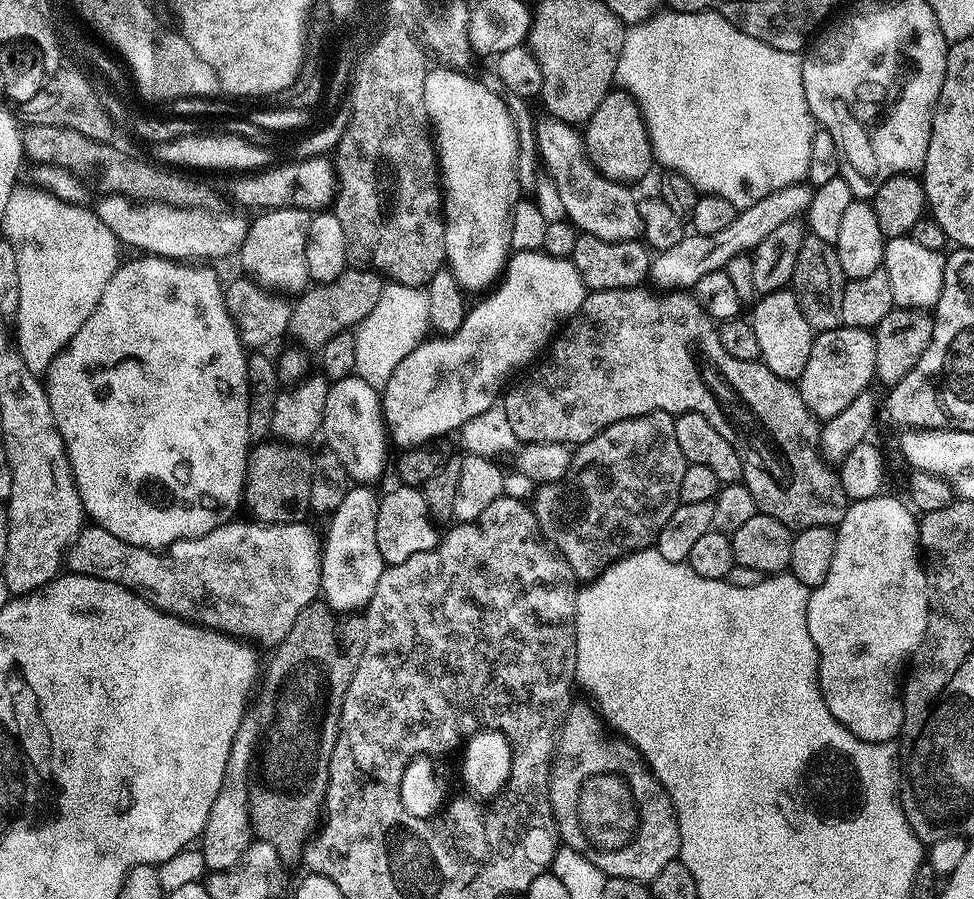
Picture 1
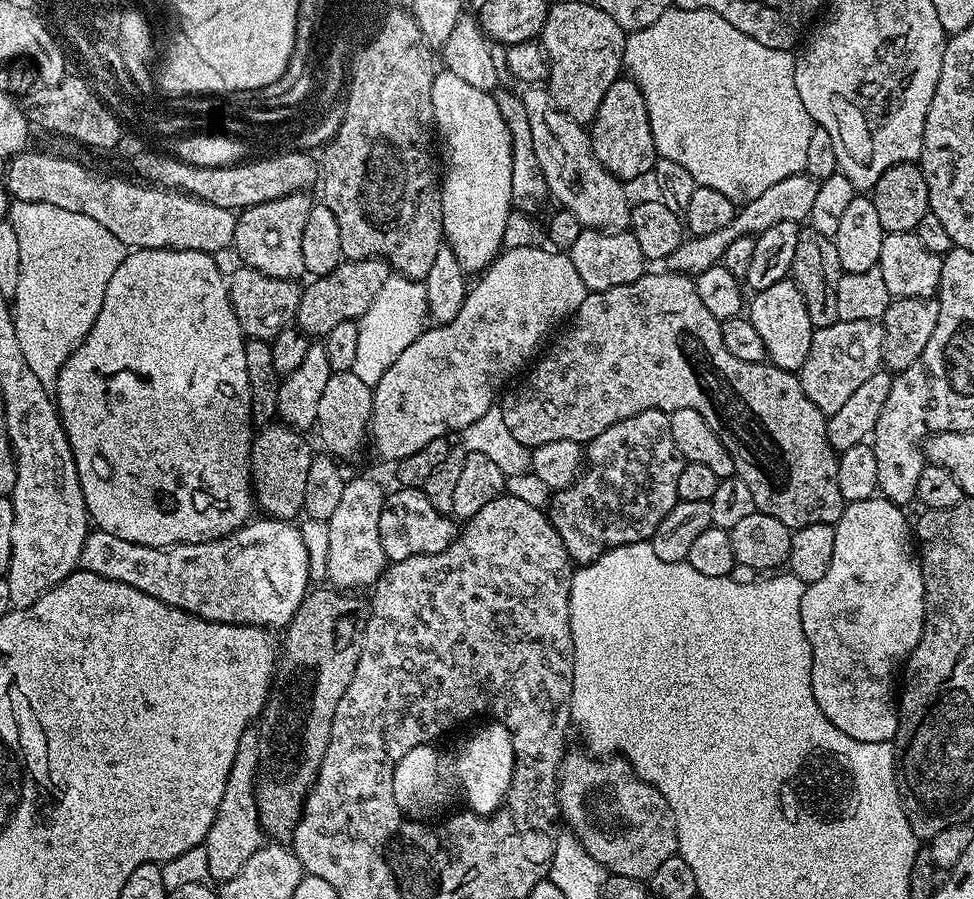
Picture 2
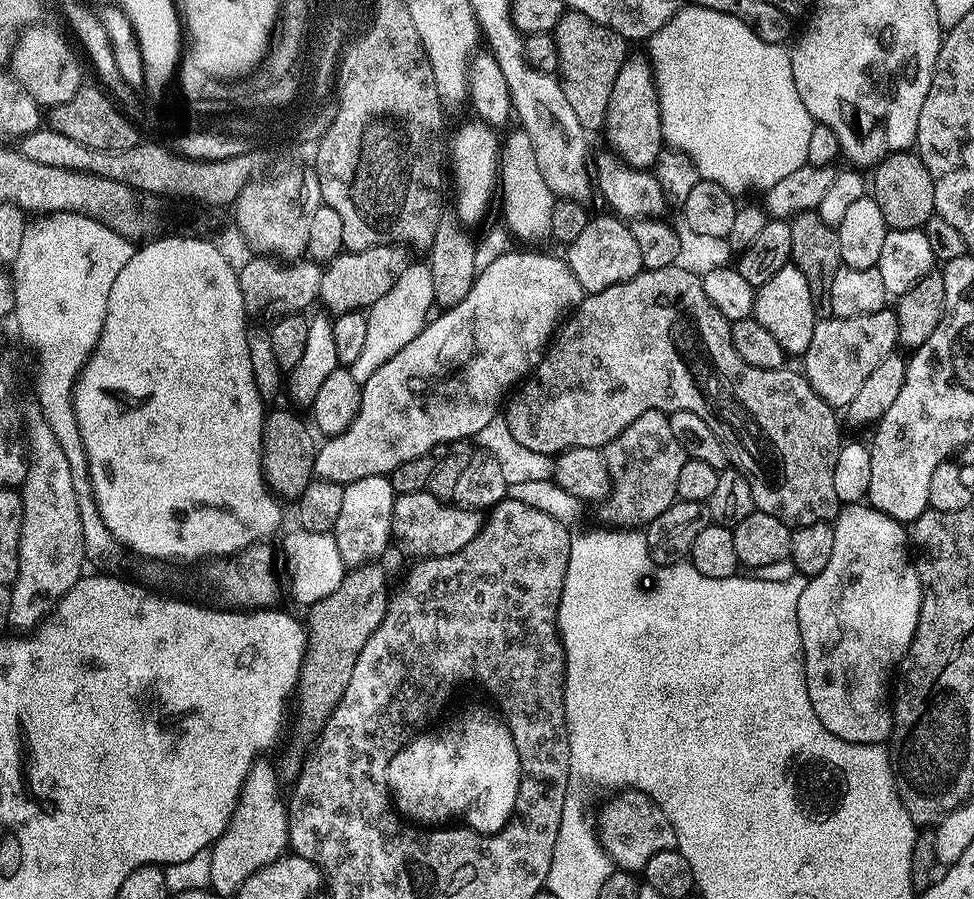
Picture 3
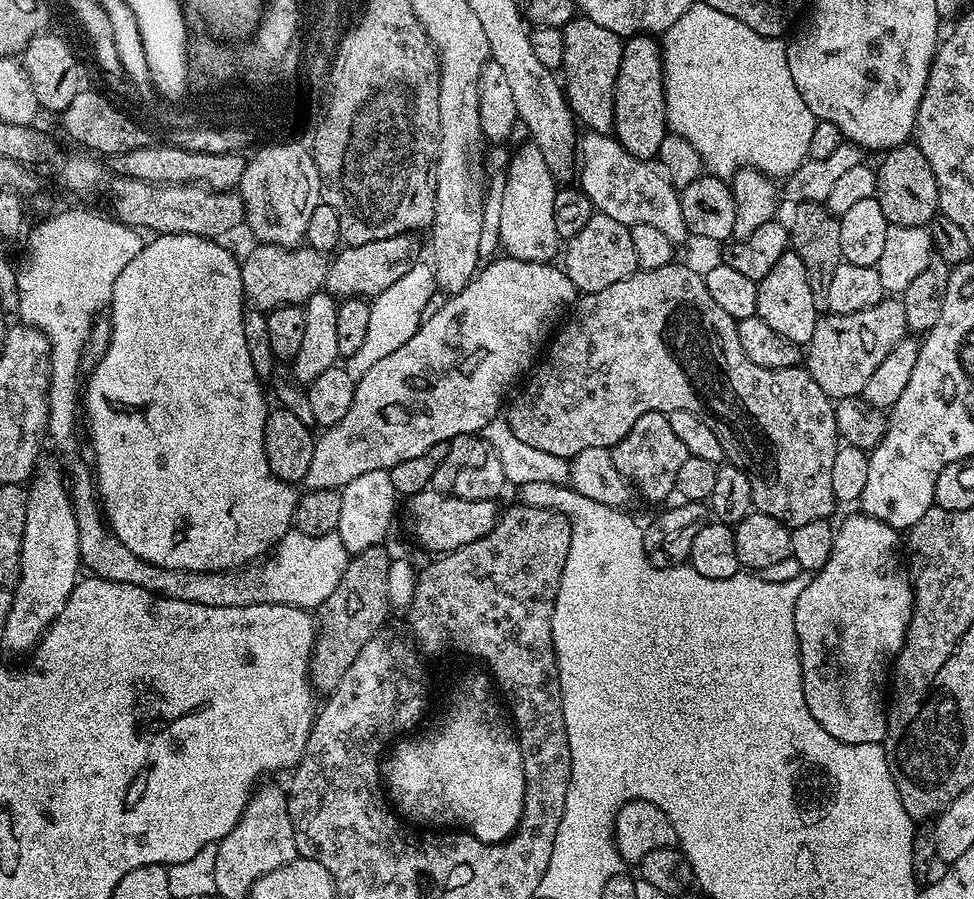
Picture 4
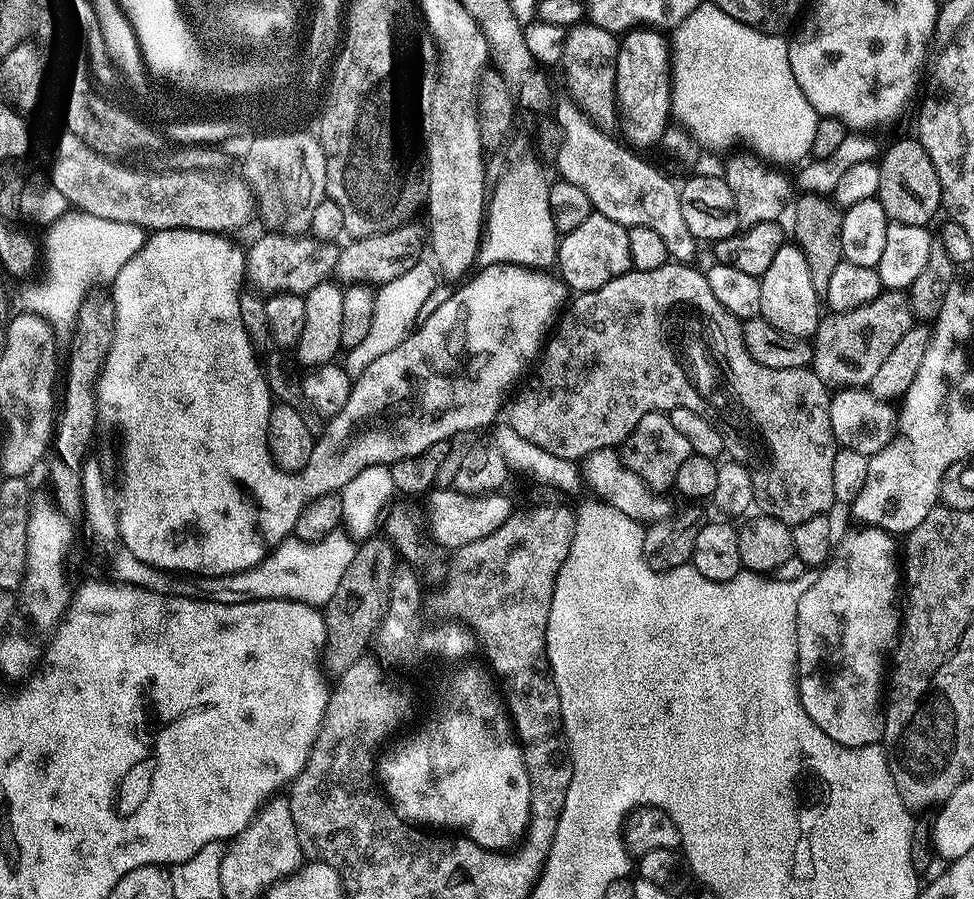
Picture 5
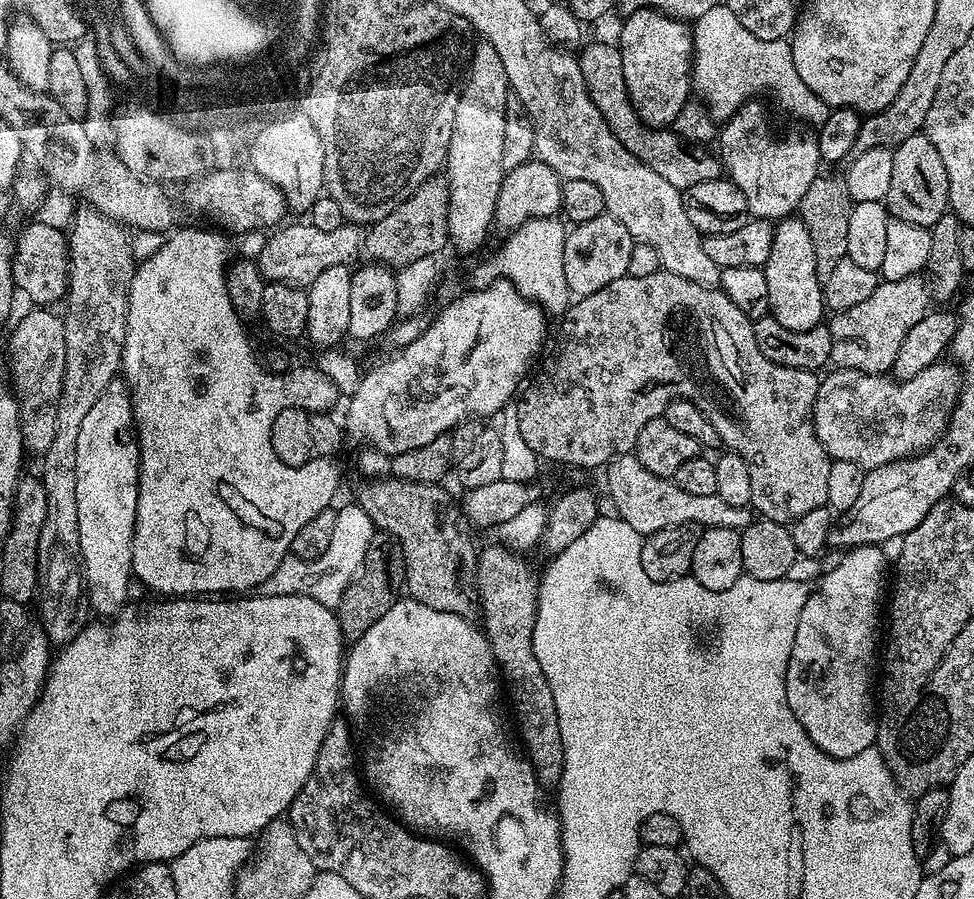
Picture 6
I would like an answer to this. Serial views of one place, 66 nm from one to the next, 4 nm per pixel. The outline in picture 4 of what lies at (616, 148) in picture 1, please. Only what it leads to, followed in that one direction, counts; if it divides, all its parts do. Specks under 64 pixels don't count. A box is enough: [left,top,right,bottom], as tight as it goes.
[612,35,669,162]

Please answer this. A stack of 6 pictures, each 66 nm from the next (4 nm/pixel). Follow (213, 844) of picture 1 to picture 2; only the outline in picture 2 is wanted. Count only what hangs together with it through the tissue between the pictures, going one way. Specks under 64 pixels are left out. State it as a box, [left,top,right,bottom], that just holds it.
[203,726,266,881]

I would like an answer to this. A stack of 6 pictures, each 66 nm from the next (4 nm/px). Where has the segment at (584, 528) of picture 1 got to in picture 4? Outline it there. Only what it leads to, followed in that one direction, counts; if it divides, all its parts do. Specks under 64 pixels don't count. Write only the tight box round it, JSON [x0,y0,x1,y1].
[610,412,688,500]

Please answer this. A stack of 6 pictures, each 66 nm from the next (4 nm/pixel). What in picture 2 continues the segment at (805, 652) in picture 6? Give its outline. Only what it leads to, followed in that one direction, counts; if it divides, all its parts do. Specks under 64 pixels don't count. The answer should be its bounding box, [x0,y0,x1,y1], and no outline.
[800,498,924,742]

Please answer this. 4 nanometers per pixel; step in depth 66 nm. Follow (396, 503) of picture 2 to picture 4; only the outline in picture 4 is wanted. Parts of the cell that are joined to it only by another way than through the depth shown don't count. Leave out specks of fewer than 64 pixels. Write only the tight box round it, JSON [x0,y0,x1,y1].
[406,487,498,554]

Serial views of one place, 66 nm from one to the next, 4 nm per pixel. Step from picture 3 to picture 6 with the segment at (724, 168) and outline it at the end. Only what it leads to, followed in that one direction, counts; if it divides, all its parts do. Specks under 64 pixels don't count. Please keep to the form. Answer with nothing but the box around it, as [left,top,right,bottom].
[692,2,826,122]

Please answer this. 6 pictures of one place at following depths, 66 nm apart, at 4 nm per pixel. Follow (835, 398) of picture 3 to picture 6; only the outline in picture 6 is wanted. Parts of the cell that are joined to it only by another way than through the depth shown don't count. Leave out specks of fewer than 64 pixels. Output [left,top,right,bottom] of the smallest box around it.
[827,274,930,374]

